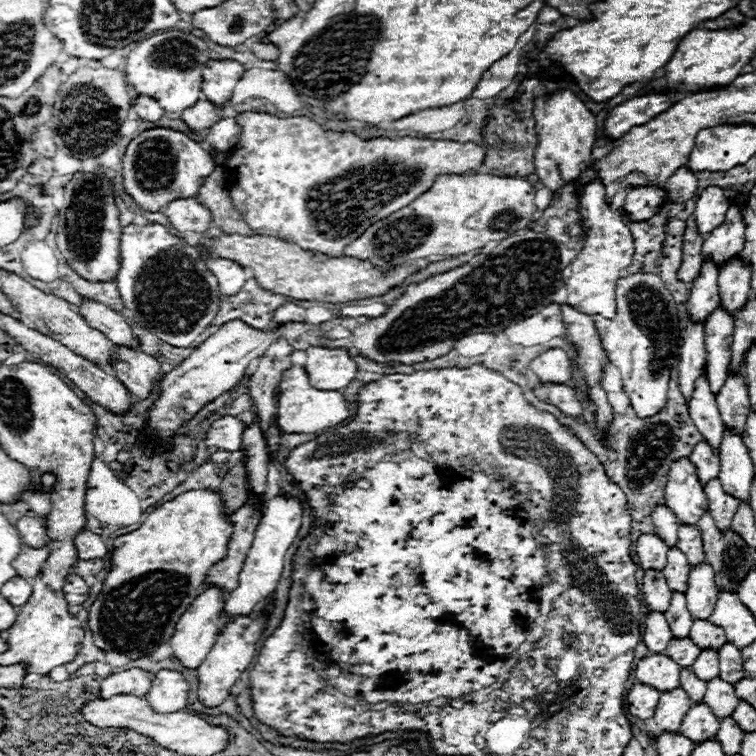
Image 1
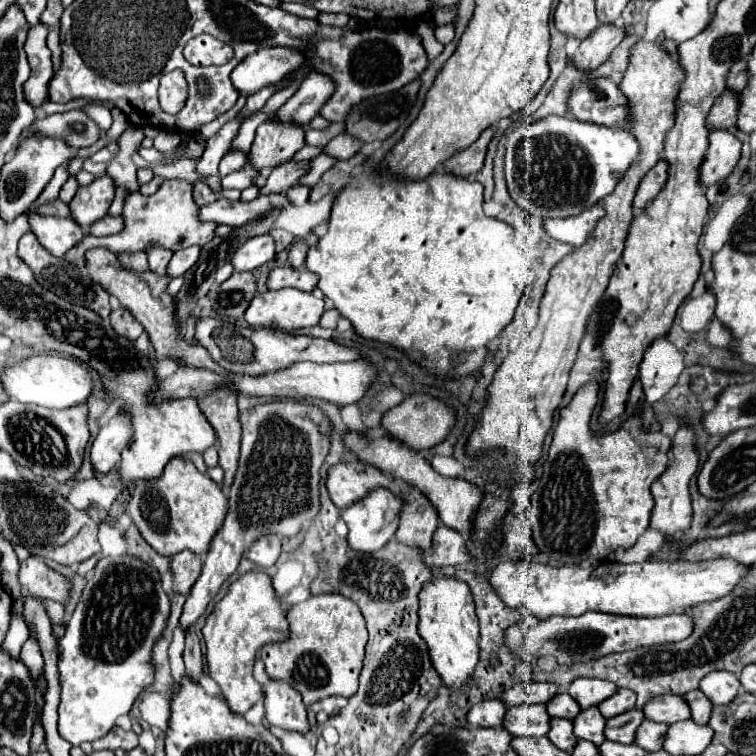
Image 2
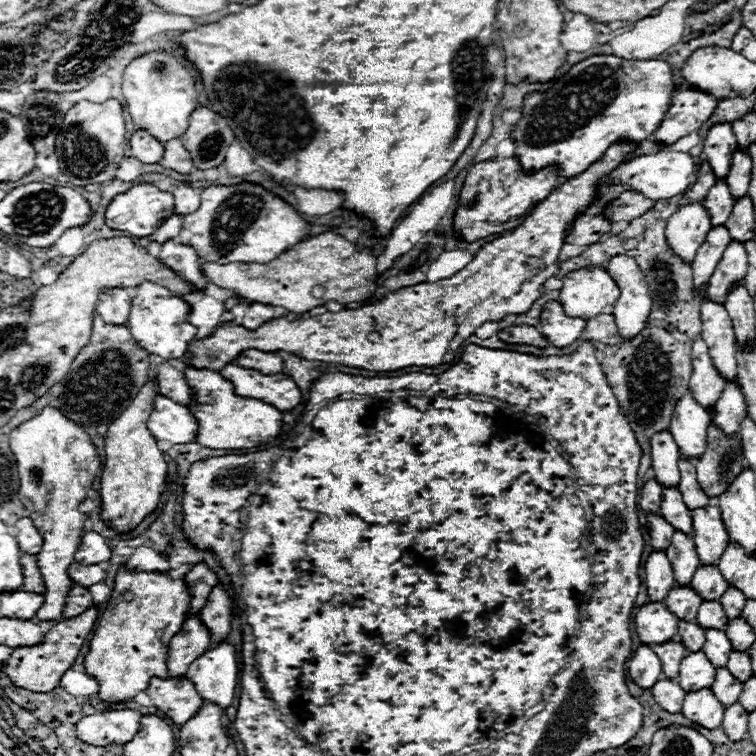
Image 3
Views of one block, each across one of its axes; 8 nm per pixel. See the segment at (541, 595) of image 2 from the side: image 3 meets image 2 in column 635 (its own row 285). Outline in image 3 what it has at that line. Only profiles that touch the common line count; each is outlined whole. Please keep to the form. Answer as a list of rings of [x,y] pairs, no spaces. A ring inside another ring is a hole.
[[[588,266],[574,270],[562,278],[564,286],[560,290],[558,302],[562,304],[566,316],[590,320],[600,314],[604,306],[614,304],[620,296],[616,282],[600,266]]]

